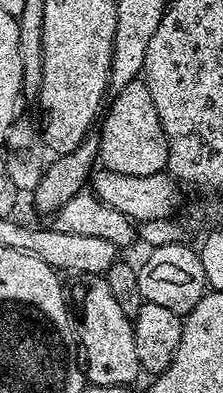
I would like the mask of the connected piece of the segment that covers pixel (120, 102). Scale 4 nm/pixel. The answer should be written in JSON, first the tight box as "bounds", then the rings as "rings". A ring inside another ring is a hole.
{"bounds":[97,78,166,177],"rings":[[[142,78],[135,79],[129,85],[125,85],[125,89],[114,92],[110,103],[97,131],[99,137],[98,162],[106,170],[125,173],[129,177],[149,177],[158,171],[166,172],[165,129],[161,125],[161,117],[157,117],[157,105],[153,105],[153,96],[149,94],[149,89]]]}

